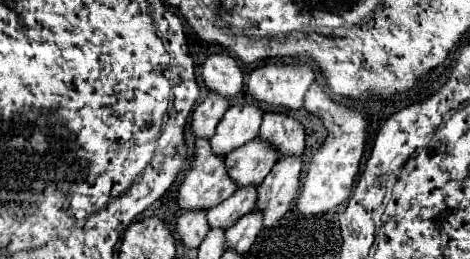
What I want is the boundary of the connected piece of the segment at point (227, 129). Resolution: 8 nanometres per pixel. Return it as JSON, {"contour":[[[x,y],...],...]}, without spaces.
{"contour":[[[242,102],[232,106],[220,120],[216,134],[210,138],[214,154],[226,156],[234,148],[246,144],[258,136],[258,126],[262,124],[262,110],[252,102]]]}

